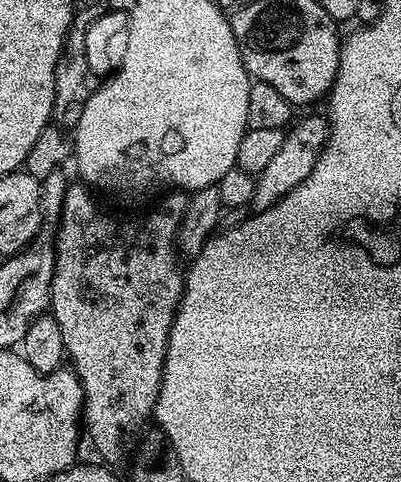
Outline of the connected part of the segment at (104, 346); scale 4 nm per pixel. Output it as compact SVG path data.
M71 182L64 193L64 209L58 214L56 230L58 236L53 236L54 245L54 272L50 282L50 306L49 314L52 315L56 324L60 327L60 334L63 337L63 349L69 366L77 375L82 386L82 401L84 404L84 431L90 434L90 443L98 450L99 460L107 464L115 465L126 455L126 442L130 439L133 431L138 431L146 422L151 422L154 415L154 407L158 403L158 394L162 384L162 370L166 360L168 349L168 337L174 324L174 314L178 311L178 303L182 300L182 288L184 286L184 263L180 258L180 248L176 242L178 229L182 225L182 218L186 213L187 196L182 193L170 193L170 196L159 205L155 211L142 215L139 219L117 219L106 211L98 208L94 195L85 182Z

